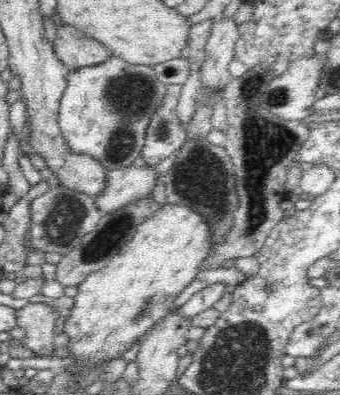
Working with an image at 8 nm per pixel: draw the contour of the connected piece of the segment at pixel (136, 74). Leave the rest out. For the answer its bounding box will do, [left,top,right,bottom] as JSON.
[58,56,166,171]

